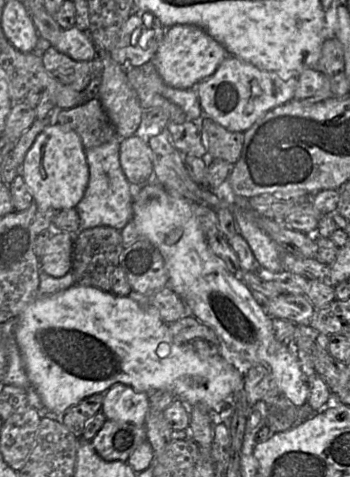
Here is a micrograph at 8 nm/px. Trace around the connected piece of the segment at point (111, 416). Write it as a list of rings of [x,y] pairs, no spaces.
[[[117,383],[104,393],[101,412],[109,421],[145,426],[149,409],[149,394]]]

